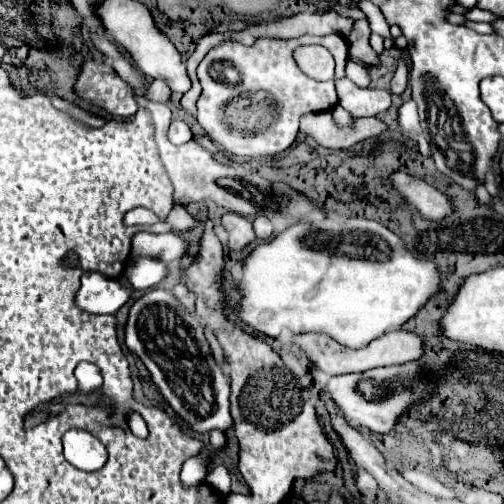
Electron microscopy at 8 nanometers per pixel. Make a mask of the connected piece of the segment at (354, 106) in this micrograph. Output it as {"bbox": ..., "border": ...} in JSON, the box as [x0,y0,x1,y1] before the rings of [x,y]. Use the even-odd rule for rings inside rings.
{"bbox":[337,78,391,116],"border":[[[341,78],[337,84],[337,96],[339,106],[343,106],[351,116],[377,116],[379,112],[385,112],[391,106],[391,94],[385,90],[371,90],[371,88],[359,88],[349,78]]]}

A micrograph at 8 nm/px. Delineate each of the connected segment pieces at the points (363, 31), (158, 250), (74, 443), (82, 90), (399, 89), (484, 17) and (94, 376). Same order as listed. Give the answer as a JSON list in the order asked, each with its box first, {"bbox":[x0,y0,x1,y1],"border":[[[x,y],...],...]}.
[{"bbox":[347,20,379,66],"border":[[[357,20],[347,42],[349,42],[349,52],[357,58],[361,58],[363,64],[367,66],[379,66],[379,54],[371,48],[369,44],[369,36],[371,36],[371,28],[367,20]]]},{"bbox":[130,232,187,260],"border":[[[139,232],[133,236],[130,256],[135,258],[139,252],[145,252],[154,258],[161,256],[163,260],[173,260],[173,258],[181,258],[185,250],[187,250],[187,242],[183,238],[175,238],[173,234],[157,236],[157,234]]]},{"bbox":[63,428,107,472],"border":[[[73,428],[65,434],[63,448],[65,448],[65,458],[79,470],[93,472],[103,468],[107,462],[105,444],[91,432],[81,428]]]},{"bbox":[75,60,137,118],"border":[[[85,60],[75,90],[81,98],[103,108],[111,116],[129,118],[137,112],[129,84],[123,82],[111,66],[99,64],[95,60]]]},{"bbox":[390,58,408,94],"border":[[[400,58],[398,60],[398,67],[393,74],[393,77],[390,82],[390,90],[393,94],[401,94],[408,86],[408,64],[407,60]]]},{"bbox":[463,8,497,22],"border":[[[473,8],[473,10],[465,12],[463,16],[465,16],[467,20],[471,20],[471,22],[493,22],[493,20],[497,20],[497,16],[493,16],[491,12],[485,12],[485,10],[481,10],[481,8]]]},{"bbox":[74,362,103,394],"border":[[[80,362],[74,371],[75,377],[79,380],[79,392],[83,394],[89,394],[93,388],[100,388],[103,384],[98,367],[88,363]]]}]

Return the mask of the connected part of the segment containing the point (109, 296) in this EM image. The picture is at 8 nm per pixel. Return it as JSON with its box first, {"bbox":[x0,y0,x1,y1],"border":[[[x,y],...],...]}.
{"bbox":[77,272,133,314],"border":[[[83,272],[81,290],[77,292],[77,306],[93,314],[115,314],[133,294],[131,286],[111,280],[97,272]]]}

